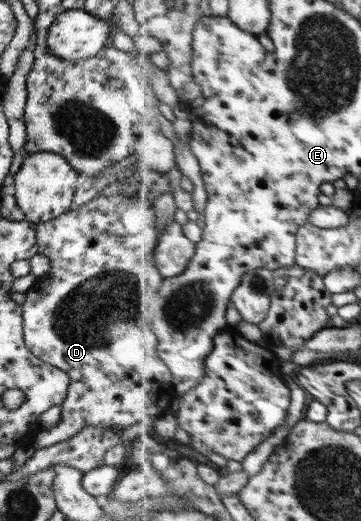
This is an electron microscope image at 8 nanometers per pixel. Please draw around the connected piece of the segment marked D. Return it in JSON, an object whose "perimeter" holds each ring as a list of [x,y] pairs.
{"perimeter":[[[127,188],[111,196],[97,195],[81,207],[36,224],[36,253],[49,258],[50,268],[25,292],[21,306],[23,342],[35,358],[63,371],[69,377],[69,386],[60,403],[59,420],[47,430],[37,429],[31,446],[34,450],[66,441],[82,427],[91,425],[120,428],[128,433],[149,429],[156,418],[168,412],[174,397],[174,373],[159,356],[159,339],[151,329],[152,317],[143,321],[137,317],[141,309],[151,313],[151,303],[157,299],[164,282],[154,251],[165,213],[166,209],[158,202],[135,197]]]}

